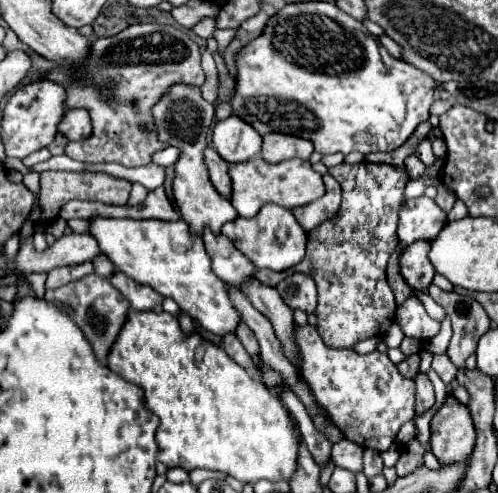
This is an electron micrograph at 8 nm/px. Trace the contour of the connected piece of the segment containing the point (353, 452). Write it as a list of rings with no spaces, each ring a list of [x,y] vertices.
[[[342,438],[334,448],[332,448],[332,462],[340,468],[346,468],[350,472],[362,472],[362,448],[356,446],[354,442],[346,442]]]

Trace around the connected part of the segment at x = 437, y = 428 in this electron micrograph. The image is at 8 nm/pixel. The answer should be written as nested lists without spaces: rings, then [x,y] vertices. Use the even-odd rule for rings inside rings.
[[[448,394],[430,422],[430,448],[440,464],[470,460],[474,448],[474,424],[466,404]]]

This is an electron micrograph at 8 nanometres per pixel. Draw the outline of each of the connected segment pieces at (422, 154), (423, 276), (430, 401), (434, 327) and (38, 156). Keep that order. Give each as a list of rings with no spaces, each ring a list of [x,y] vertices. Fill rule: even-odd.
[[[424,140],[424,142],[418,146],[416,156],[424,162],[424,166],[426,166],[426,168],[430,168],[430,166],[438,160],[438,158],[434,156],[434,152],[432,152],[432,148],[430,148],[430,142],[428,142],[428,140]]]
[[[418,240],[406,246],[400,256],[400,272],[408,282],[408,286],[412,288],[418,288],[418,290],[428,288],[436,274],[434,266],[428,260],[428,250],[430,250],[430,244],[426,240]]]
[[[418,374],[414,378],[416,382],[416,414],[424,414],[434,406],[434,390],[432,390],[432,382],[428,380],[426,374]]]
[[[410,296],[398,308],[396,316],[400,320],[402,332],[410,338],[416,338],[416,340],[422,338],[422,342],[426,342],[424,338],[434,338],[440,330],[440,322],[428,316],[428,312],[424,310],[424,304],[416,296]]]
[[[43,148],[42,150],[33,152],[31,155],[28,155],[23,159],[23,164],[29,168],[38,164],[40,162],[44,162],[51,157],[51,154],[48,148]]]

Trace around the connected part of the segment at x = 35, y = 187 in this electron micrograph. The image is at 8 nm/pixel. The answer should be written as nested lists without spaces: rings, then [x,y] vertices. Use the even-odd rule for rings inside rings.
[[[30,172],[24,175],[23,177],[23,183],[24,185],[31,191],[36,194],[36,202],[34,204],[34,209],[38,206],[38,197],[39,197],[39,191],[40,191],[40,174],[36,172]]]

